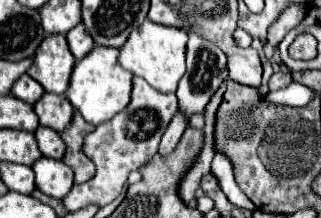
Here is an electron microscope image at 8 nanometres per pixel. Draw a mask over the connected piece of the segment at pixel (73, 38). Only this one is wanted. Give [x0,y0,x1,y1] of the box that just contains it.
[67,24,95,60]

